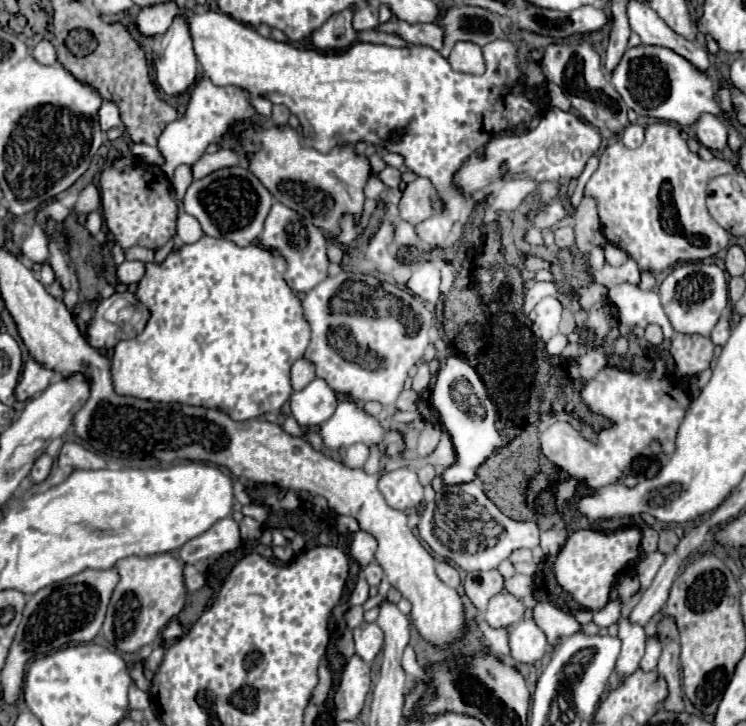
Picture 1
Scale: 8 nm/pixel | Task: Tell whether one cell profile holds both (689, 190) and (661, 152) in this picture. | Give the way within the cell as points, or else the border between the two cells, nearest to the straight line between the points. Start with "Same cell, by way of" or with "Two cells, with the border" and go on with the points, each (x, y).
Same cell, by way of (679, 187)

